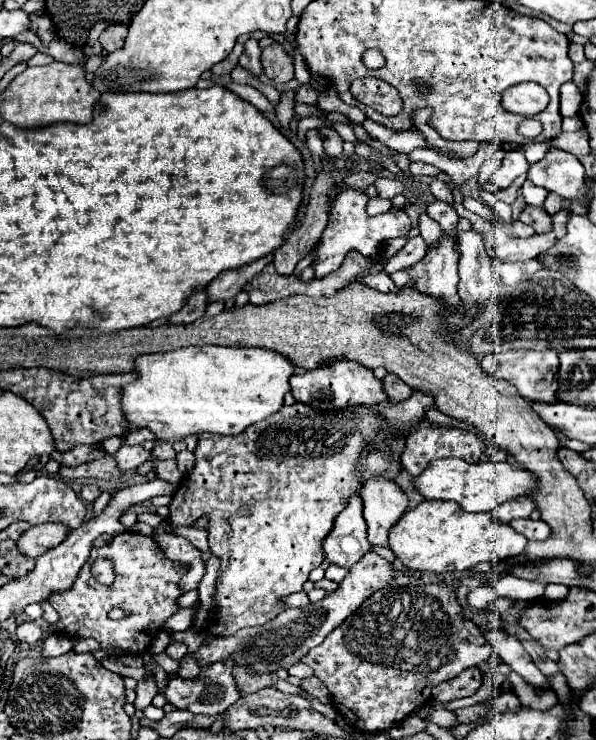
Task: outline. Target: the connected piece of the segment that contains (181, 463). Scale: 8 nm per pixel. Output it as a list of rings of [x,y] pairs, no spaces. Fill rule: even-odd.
[[[190,451],[178,453],[176,463],[178,463],[178,471],[182,475],[188,475],[188,471],[192,471],[192,467],[194,467],[194,453],[190,453]]]

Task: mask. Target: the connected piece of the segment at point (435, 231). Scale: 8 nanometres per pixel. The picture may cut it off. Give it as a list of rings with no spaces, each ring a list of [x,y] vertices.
[[[422,213],[422,215],[420,215],[418,227],[420,227],[420,235],[424,237],[424,241],[426,241],[428,245],[436,243],[436,241],[440,239],[440,235],[442,235],[440,225],[438,225],[434,219],[430,219],[430,217],[428,217],[428,213]]]

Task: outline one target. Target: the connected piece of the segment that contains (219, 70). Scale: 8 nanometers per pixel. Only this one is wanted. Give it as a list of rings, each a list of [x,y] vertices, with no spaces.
[[[236,43],[236,47],[232,49],[232,53],[224,61],[220,61],[218,65],[212,67],[212,73],[216,73],[216,75],[228,75],[238,65],[238,57],[240,55],[242,55],[242,45]]]

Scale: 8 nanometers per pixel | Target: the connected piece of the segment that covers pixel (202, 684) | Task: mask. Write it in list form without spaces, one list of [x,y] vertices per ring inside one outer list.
[[[224,659],[220,663],[214,663],[210,669],[200,671],[200,675],[192,681],[180,679],[180,677],[172,677],[168,681],[168,685],[160,691],[168,703],[172,703],[176,709],[188,709],[192,713],[204,713],[204,715],[216,715],[228,709],[228,705],[232,705],[240,693],[236,691],[234,679],[232,679],[232,659]]]

